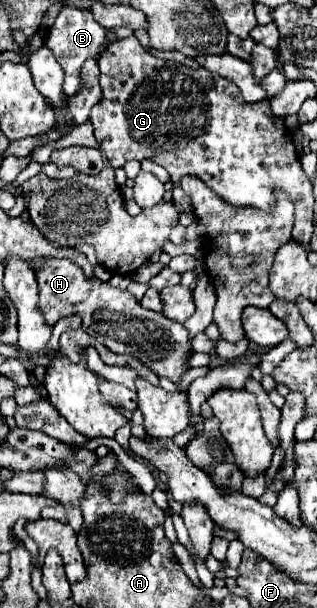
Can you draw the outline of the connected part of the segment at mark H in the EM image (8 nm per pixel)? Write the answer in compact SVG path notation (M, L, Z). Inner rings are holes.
M41 259L35 275L39 283L39 307L43 309L49 325L55 325L61 317L79 313L83 319L83 329L113 353L133 355L149 365L153 373L169 377L173 383L177 383L187 371L185 361L189 357L189 331L181 323L171 321L161 313L143 309L141 303L137 303L127 291L113 289L99 279L87 279L83 271L67 259Z

